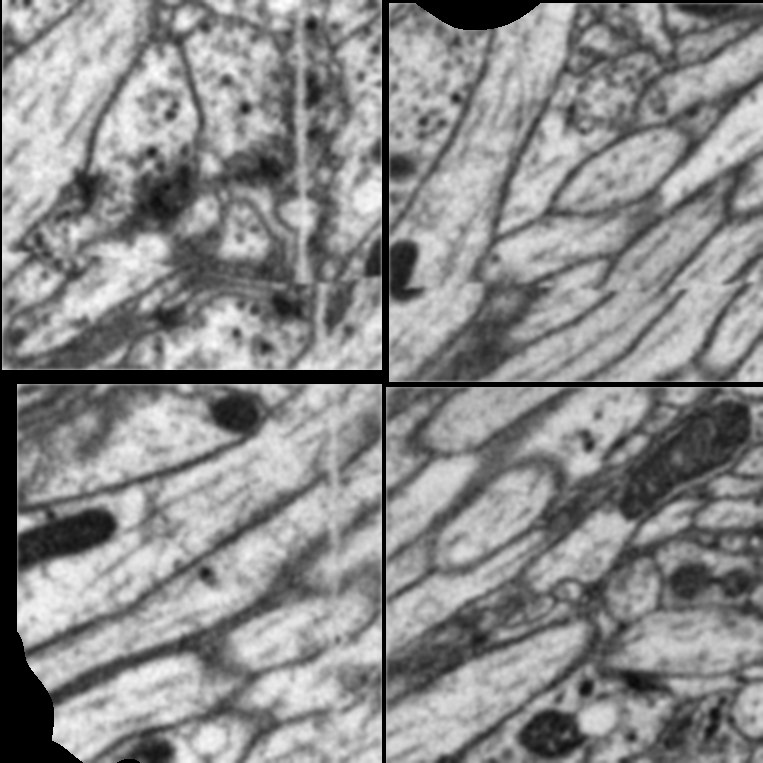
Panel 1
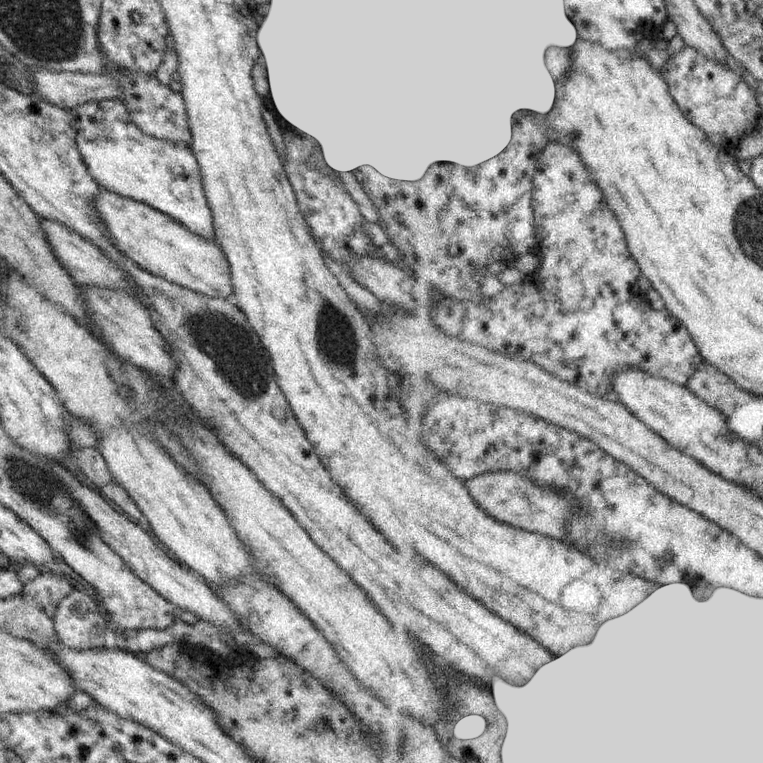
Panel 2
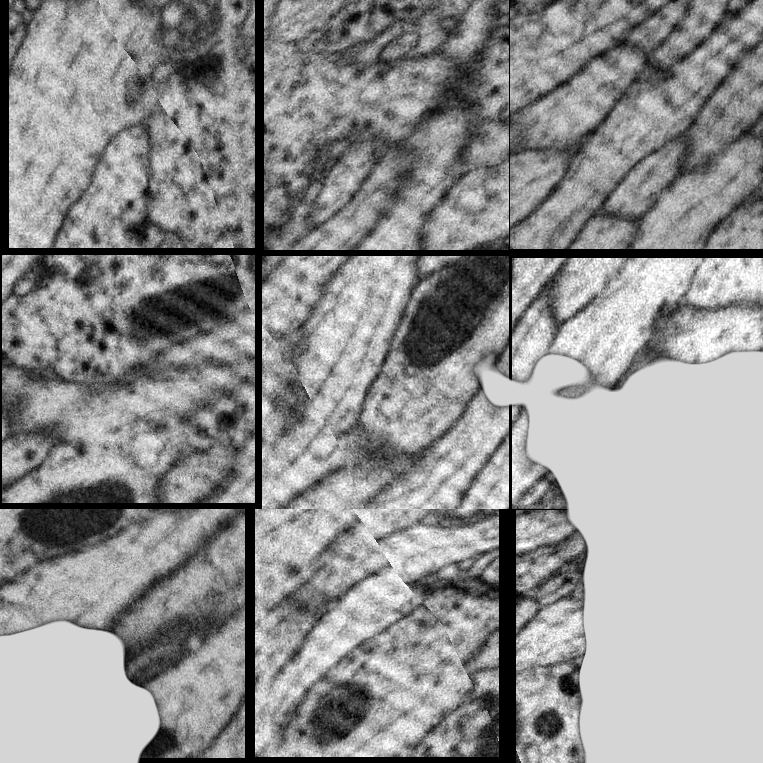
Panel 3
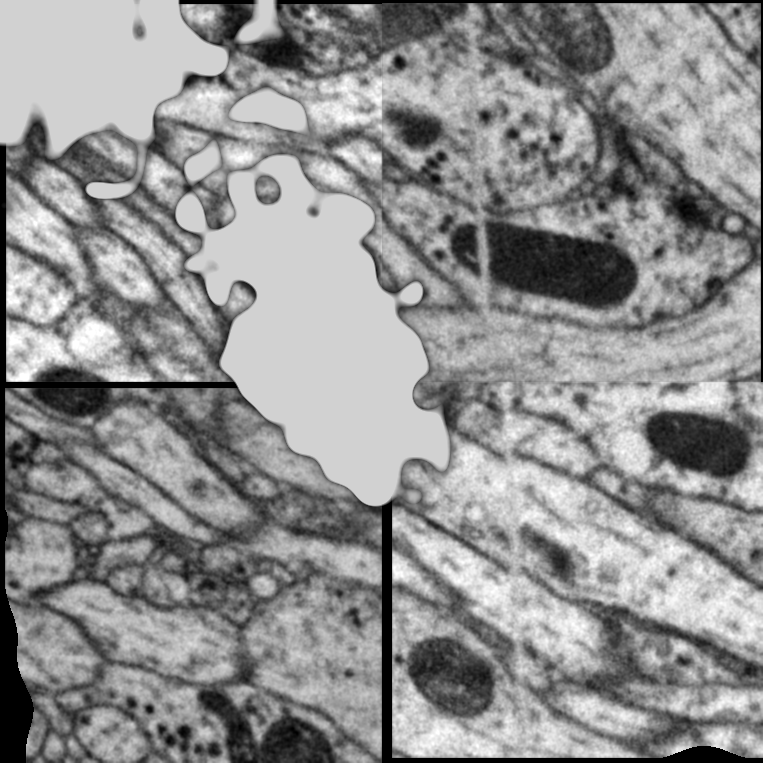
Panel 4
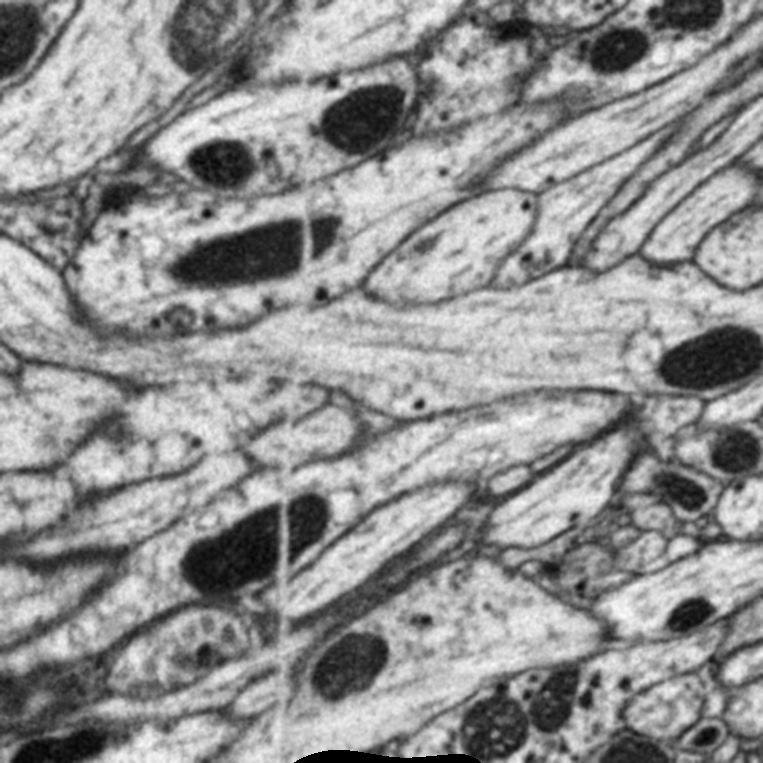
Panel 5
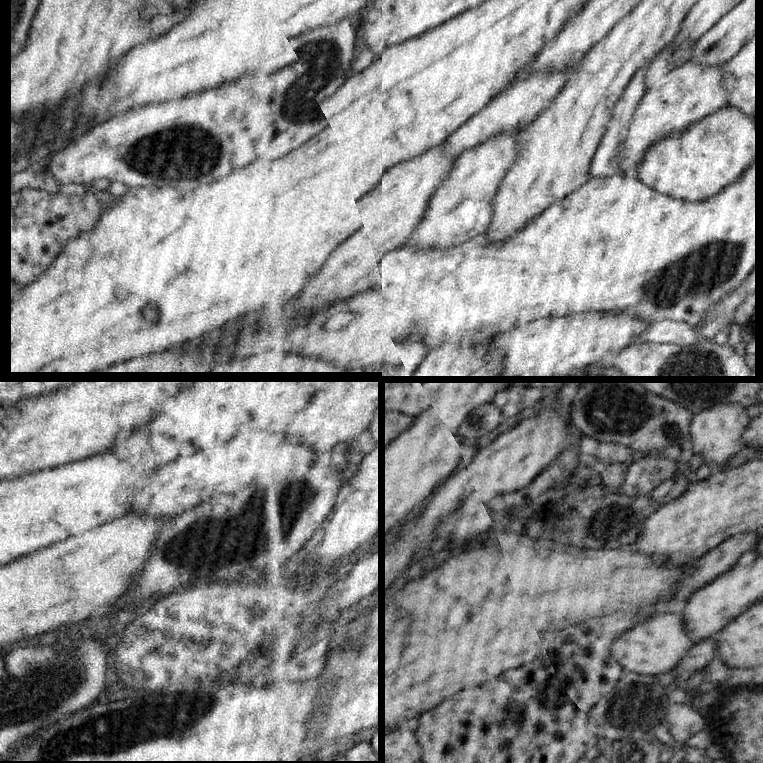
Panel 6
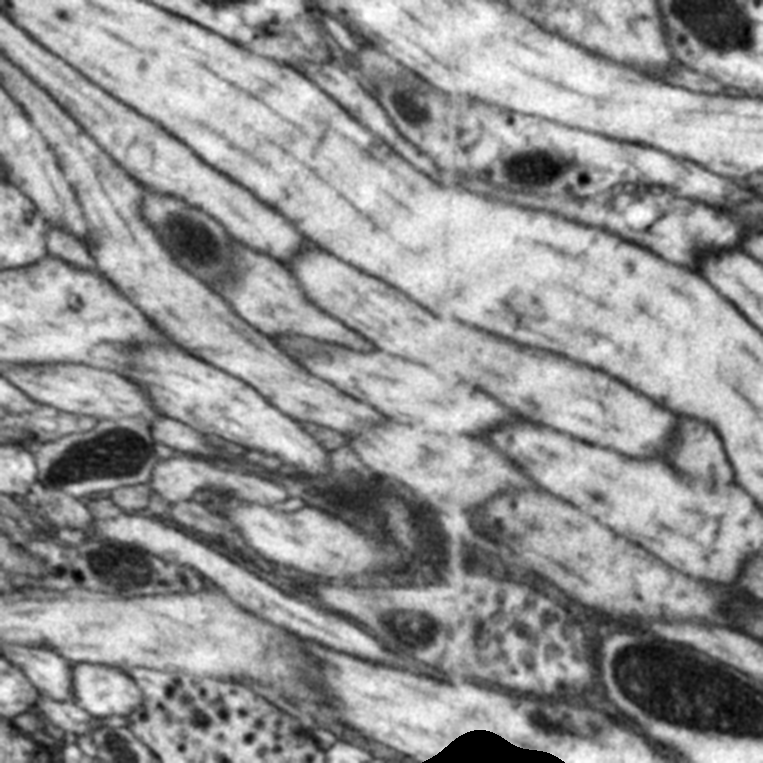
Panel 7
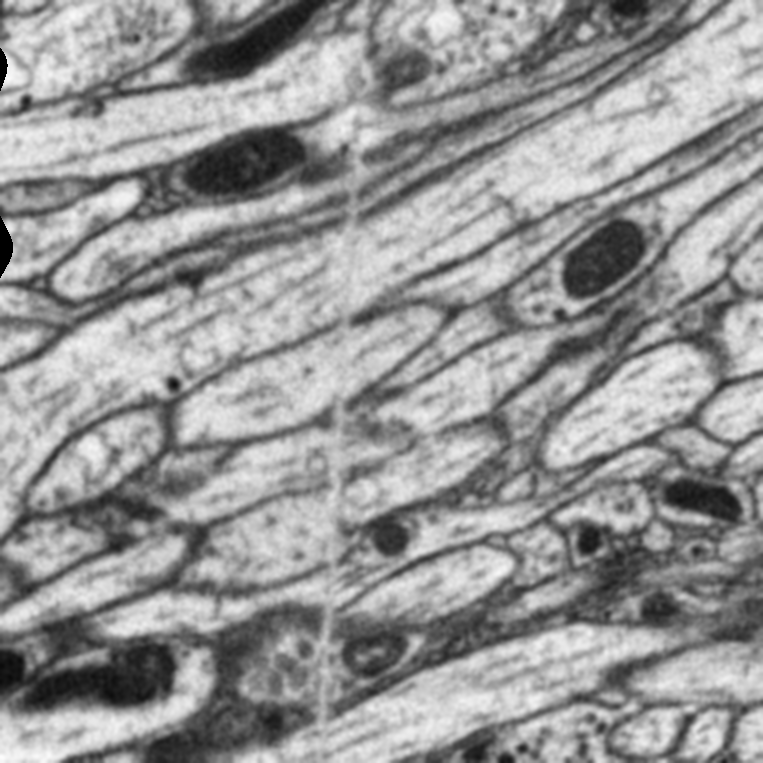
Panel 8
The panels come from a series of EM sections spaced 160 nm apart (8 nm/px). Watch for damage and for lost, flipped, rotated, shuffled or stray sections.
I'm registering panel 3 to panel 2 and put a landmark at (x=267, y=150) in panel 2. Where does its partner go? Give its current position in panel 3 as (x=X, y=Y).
(x=419, y=97)

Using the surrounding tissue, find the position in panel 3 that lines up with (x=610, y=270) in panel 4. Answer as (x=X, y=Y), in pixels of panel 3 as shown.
(x=136, y=328)

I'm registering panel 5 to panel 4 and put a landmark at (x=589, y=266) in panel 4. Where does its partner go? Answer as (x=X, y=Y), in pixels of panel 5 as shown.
(x=199, y=254)

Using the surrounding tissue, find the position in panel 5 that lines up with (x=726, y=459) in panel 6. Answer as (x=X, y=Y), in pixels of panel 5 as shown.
(x=750, y=527)

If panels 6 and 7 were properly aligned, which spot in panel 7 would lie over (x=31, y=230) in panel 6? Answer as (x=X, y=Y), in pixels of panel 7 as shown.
(x=690, y=224)

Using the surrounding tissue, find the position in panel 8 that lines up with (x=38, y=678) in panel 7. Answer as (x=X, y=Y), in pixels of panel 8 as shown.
(x=743, y=727)

